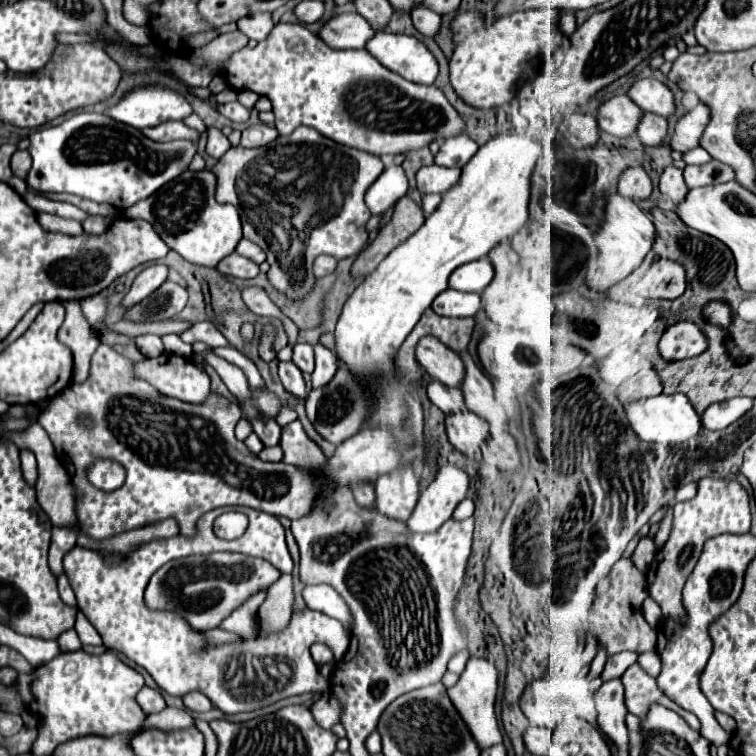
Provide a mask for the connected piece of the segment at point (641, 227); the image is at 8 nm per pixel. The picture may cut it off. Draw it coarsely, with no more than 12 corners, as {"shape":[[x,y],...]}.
{"shape":[[626,196],[606,200],[586,286],[626,278],[654,244],[654,224]]}

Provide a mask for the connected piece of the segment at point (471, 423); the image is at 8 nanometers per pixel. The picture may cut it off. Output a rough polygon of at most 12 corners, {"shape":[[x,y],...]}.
{"shape":[[470,410],[446,416],[454,448],[474,460],[488,438],[488,424]]}

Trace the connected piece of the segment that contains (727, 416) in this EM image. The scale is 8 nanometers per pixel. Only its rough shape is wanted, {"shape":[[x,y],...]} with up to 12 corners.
{"shape":[[752,398],[710,404],[700,416],[706,430],[724,430],[752,408]]}

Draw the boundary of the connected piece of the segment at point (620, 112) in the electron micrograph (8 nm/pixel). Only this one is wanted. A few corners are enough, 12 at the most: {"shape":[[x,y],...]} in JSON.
{"shape":[[624,94],[598,108],[598,126],[618,138],[636,130],[642,110]]}

